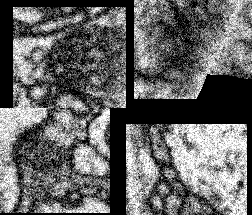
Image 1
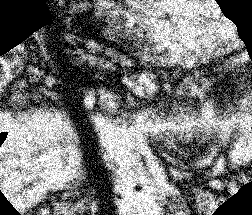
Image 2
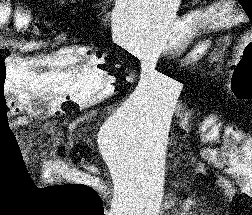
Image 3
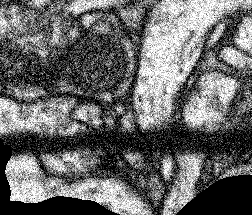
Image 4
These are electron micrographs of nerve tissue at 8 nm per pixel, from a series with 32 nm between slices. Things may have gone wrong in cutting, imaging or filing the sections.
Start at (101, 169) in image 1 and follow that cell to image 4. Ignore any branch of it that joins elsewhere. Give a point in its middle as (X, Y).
(227, 53)

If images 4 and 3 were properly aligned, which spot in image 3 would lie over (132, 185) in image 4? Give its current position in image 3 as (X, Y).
(226, 76)

